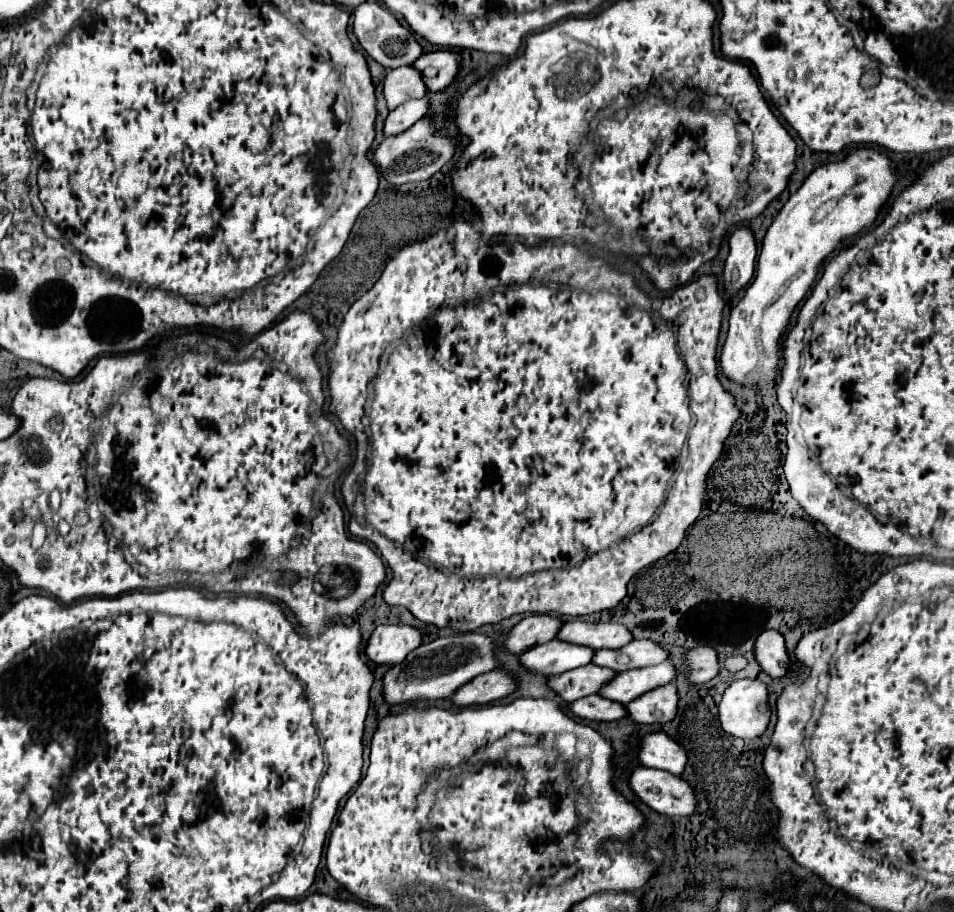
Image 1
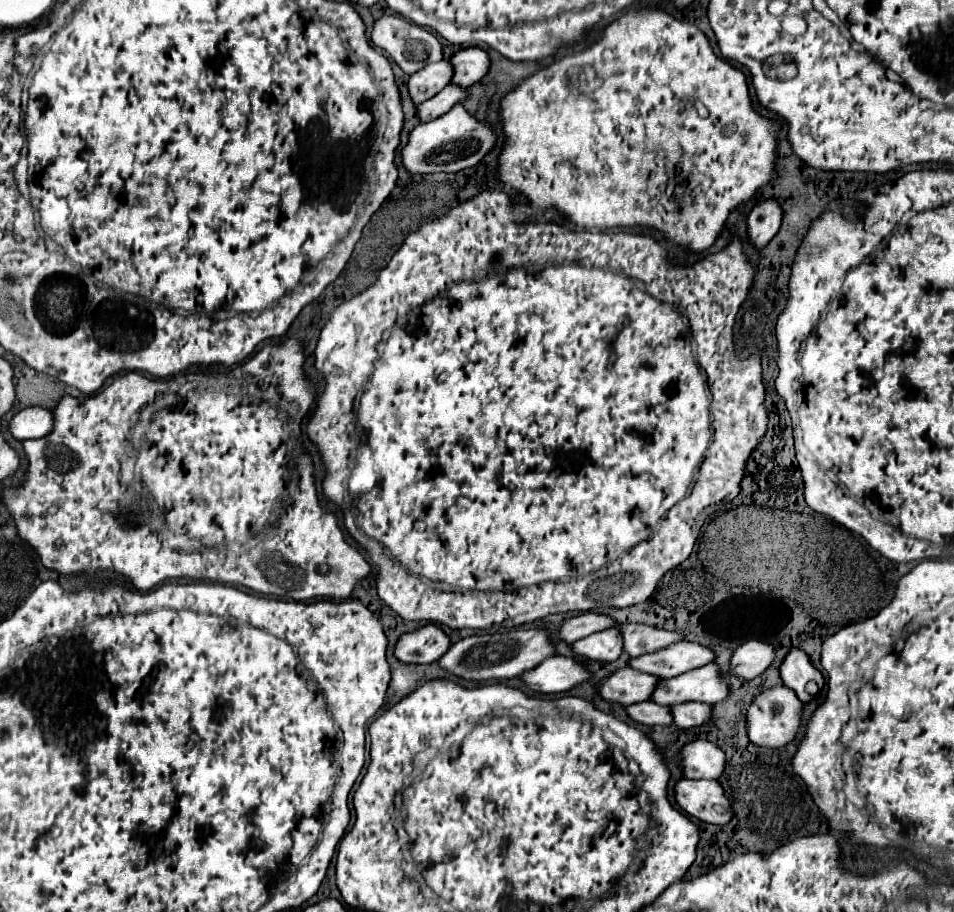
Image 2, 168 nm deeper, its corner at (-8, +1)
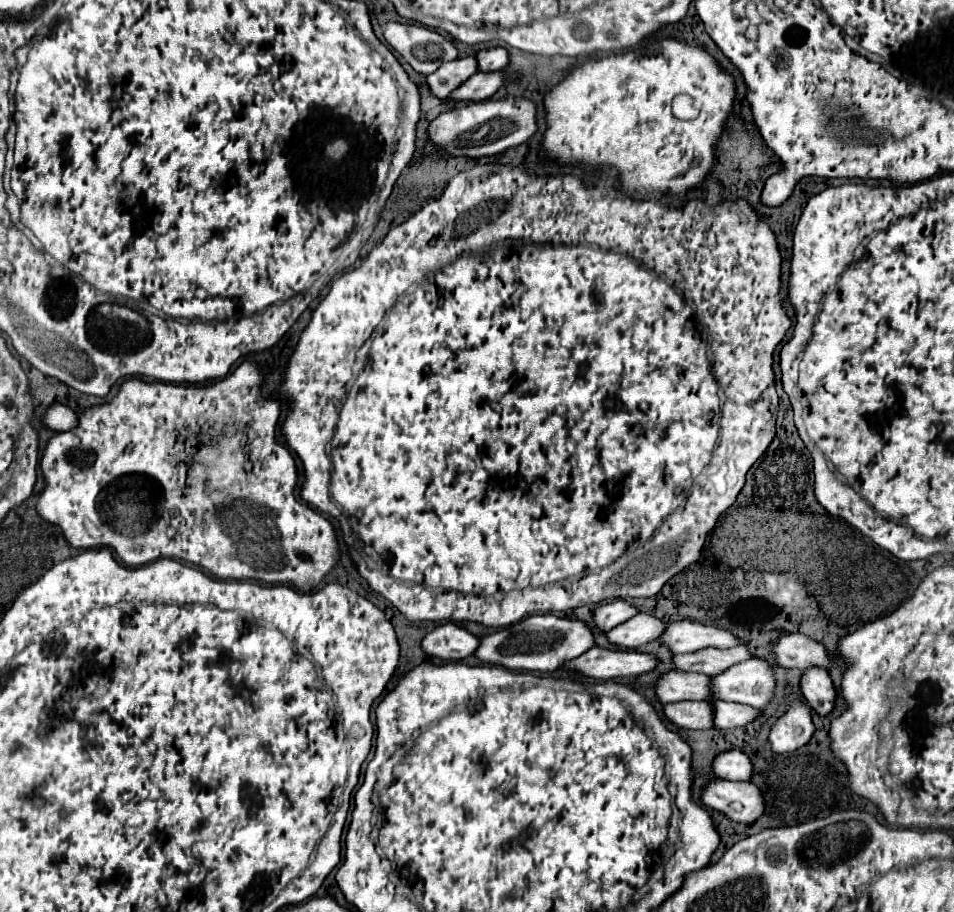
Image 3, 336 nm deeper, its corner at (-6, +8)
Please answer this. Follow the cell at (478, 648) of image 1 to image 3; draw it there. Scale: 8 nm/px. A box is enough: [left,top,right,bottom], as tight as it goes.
[477,613,595,673]

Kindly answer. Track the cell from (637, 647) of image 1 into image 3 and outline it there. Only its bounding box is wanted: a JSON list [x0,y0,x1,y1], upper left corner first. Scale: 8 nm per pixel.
[673,647,751,677]

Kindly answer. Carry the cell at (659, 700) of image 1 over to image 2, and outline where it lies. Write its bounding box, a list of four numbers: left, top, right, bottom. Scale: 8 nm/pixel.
[667,702,711,728]

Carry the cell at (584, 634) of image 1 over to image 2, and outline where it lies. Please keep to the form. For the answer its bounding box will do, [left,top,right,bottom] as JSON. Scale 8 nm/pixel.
[615,624,683,658]

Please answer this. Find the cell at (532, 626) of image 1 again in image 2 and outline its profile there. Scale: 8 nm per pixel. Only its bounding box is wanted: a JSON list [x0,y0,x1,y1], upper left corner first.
[555,612,615,644]

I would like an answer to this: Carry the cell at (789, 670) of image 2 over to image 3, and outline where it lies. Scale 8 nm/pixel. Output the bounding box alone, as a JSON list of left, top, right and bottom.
[801,669,839,717]

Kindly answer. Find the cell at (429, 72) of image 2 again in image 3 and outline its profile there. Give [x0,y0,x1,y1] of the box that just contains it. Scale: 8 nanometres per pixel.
[427,57,479,99]

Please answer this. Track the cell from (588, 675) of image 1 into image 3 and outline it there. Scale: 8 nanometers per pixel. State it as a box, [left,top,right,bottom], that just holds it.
[657,671,715,703]

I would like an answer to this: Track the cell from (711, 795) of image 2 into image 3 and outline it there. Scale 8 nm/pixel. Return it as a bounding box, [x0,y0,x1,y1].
[701,781,765,825]

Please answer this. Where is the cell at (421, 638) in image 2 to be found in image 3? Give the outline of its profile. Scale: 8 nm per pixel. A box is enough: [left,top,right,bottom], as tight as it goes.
[423,623,481,661]

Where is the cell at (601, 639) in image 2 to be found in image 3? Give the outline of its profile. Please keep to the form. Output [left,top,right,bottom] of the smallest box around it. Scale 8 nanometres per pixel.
[607,613,667,649]

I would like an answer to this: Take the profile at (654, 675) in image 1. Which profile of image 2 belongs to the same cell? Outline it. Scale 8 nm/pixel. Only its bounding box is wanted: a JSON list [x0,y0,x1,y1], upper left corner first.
[651,664,727,704]

